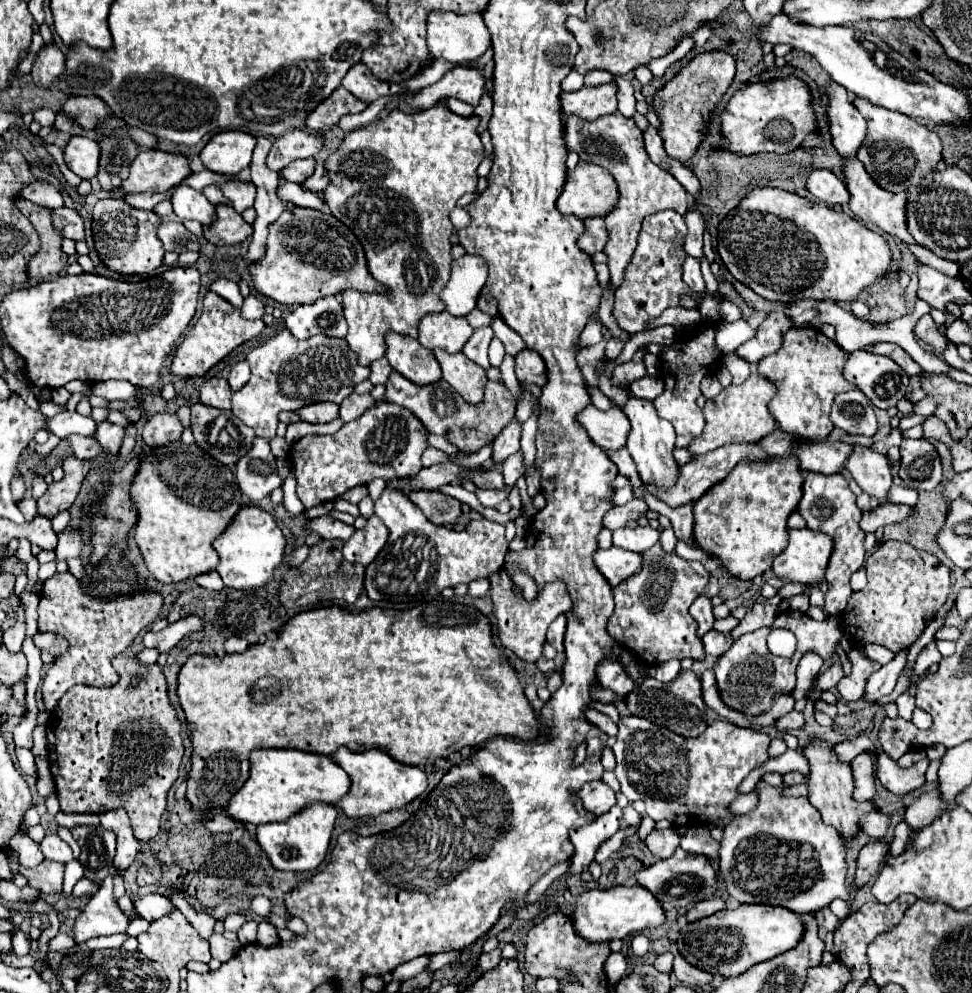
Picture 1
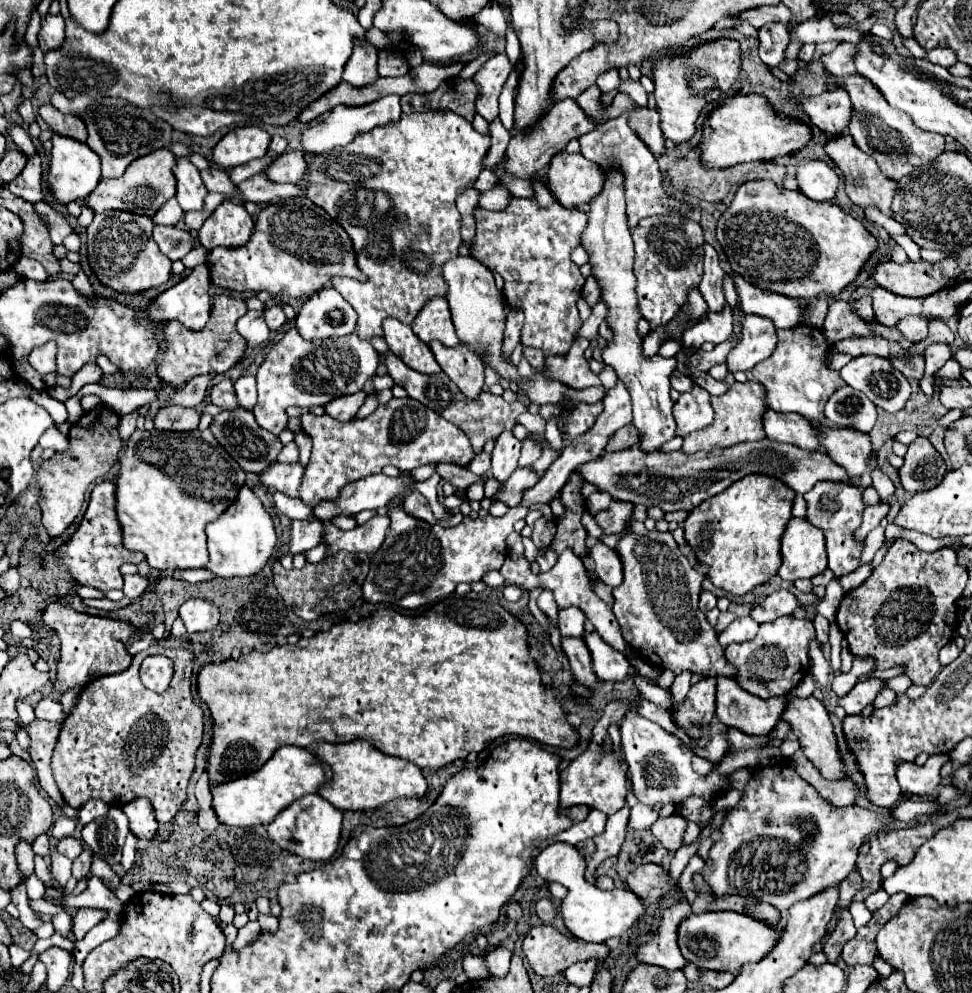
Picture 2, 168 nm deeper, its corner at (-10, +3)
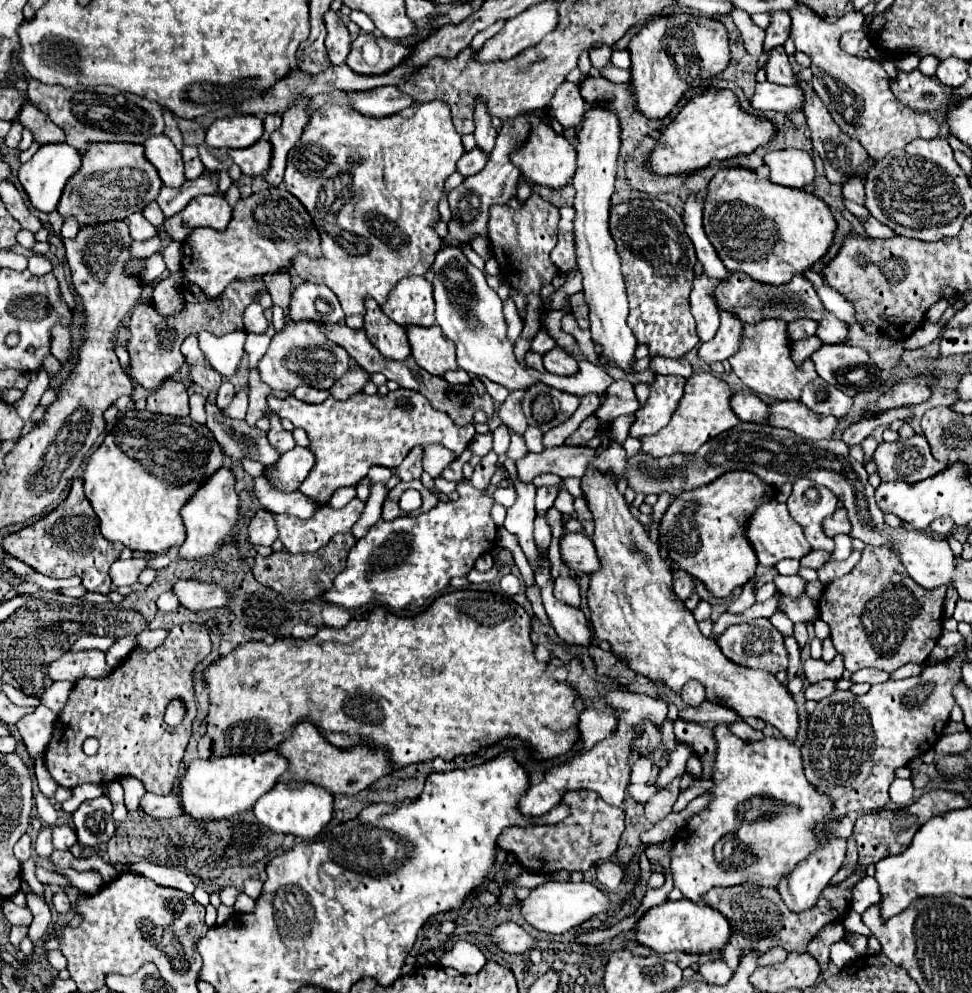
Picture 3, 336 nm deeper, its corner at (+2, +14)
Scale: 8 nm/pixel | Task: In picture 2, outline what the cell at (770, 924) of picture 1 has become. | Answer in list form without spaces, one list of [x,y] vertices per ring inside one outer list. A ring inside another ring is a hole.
[[[692,913],[678,925],[678,947],[688,963],[694,963],[702,969],[736,971],[746,963],[760,961],[776,945],[780,935],[780,929],[774,931],[766,923],[740,913]]]

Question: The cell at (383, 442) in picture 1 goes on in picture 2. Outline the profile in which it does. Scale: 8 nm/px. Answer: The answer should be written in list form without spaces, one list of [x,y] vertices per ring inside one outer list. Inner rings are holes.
[[[410,397],[392,399],[390,403],[380,405],[372,415],[348,423],[336,421],[330,415],[316,417],[312,413],[300,415],[300,423],[302,431],[314,441],[306,477],[300,485],[300,499],[310,507],[326,499],[336,499],[344,485],[366,475],[376,475],[384,465],[394,465],[404,473],[440,461],[466,467],[474,459],[472,445],[464,431]]]

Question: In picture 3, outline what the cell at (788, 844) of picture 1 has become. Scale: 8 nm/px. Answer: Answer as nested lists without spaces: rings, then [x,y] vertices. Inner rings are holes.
[[[716,724],[714,726],[714,736],[716,736],[716,742],[718,742],[718,754],[716,754],[716,764],[714,764],[714,782],[716,786],[710,790],[714,794],[710,806],[706,810],[702,810],[700,814],[692,816],[684,828],[678,832],[678,836],[674,838],[674,848],[672,848],[672,874],[674,874],[674,886],[692,902],[700,902],[702,896],[712,888],[712,886],[736,886],[736,884],[756,884],[756,886],[766,886],[766,888],[776,888],[780,884],[780,880],[784,876],[788,876],[808,854],[812,854],[818,846],[820,846],[820,840],[816,840],[816,826],[820,822],[826,824],[826,834],[828,836],[836,836],[836,838],[849,838],[852,834],[852,828],[854,828],[854,822],[848,818],[848,816],[842,816],[842,818],[832,818],[832,810],[834,810],[834,804],[832,804],[832,798],[826,794],[826,792],[820,792],[816,786],[812,786],[804,774],[804,762],[802,762],[802,756],[800,756],[800,750],[790,742],[790,740],[784,740],[784,738],[772,738],[772,736],[766,736],[764,740],[760,742],[744,742],[740,738],[736,738],[734,734],[728,732],[728,726],[726,724]]]

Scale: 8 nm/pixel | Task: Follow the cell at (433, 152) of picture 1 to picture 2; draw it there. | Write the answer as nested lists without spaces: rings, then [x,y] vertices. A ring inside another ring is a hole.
[[[438,109],[410,115],[404,113],[400,123],[360,133],[346,147],[336,147],[330,155],[316,155],[310,161],[304,185],[306,197],[332,215],[344,231],[348,231],[356,251],[356,265],[368,277],[364,283],[356,279],[332,277],[332,287],[358,313],[356,333],[360,339],[370,341],[372,337],[382,335],[382,321],[386,317],[412,323],[428,299],[446,295],[442,265],[448,259],[458,257],[458,247],[462,243],[460,213],[454,201],[478,179],[488,147],[488,135],[480,135],[464,117],[448,109]]]

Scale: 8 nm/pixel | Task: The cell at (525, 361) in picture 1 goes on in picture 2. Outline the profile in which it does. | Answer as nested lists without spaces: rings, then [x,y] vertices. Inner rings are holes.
[[[576,339],[574,345],[570,347],[568,355],[548,357],[548,367],[542,373],[548,377],[554,377],[574,389],[586,389],[586,387],[600,385],[598,375],[594,375],[590,371],[588,361],[584,357],[584,351],[588,349],[588,345],[590,345],[588,339]]]

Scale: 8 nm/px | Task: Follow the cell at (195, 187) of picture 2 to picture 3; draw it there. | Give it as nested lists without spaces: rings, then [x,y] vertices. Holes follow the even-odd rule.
[[[164,134],[154,136],[152,140],[144,142],[144,154],[158,170],[164,186],[180,188],[186,182],[182,154],[176,150],[176,146]]]

